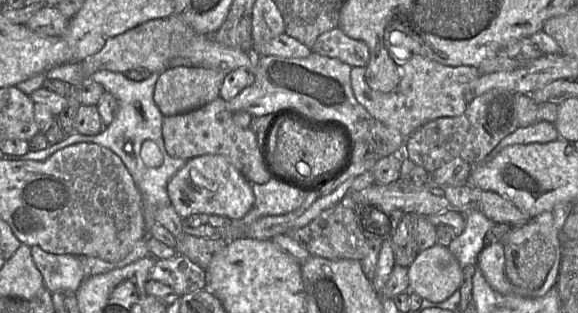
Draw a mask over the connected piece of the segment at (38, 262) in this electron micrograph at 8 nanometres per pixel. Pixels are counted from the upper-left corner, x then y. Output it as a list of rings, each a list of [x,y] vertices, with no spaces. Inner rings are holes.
[[[38,245],[31,247],[34,263],[40,271],[45,288],[51,293],[76,293],[85,278],[80,258],[71,254],[52,254]]]

